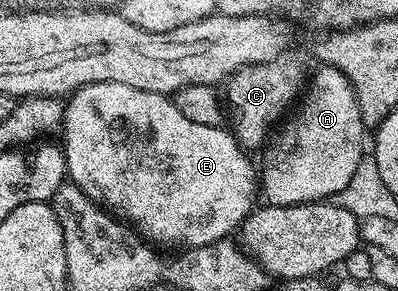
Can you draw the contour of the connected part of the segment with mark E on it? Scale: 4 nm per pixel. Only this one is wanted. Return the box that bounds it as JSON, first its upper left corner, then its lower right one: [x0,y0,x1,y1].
[63,83,259,247]

